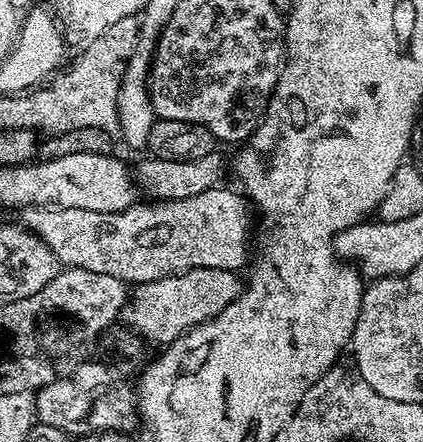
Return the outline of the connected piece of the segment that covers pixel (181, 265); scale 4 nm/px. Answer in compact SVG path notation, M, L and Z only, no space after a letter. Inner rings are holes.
M224 188L207 189L202 195L177 201L137 203L117 213L33 207L23 210L22 224L43 239L61 266L114 275L114 279L133 286L198 267L240 271L250 261L250 205L239 192Z

